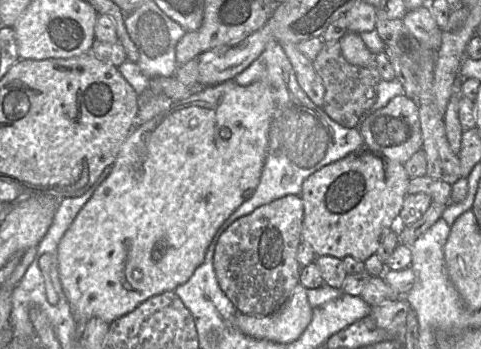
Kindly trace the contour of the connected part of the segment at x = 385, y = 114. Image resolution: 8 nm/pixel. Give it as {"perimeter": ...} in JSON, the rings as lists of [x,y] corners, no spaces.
{"perimeter":[[[398,95],[391,99],[386,106],[368,116],[358,130],[365,148],[401,164],[405,164],[414,153],[422,149],[418,106],[406,95]]]}

